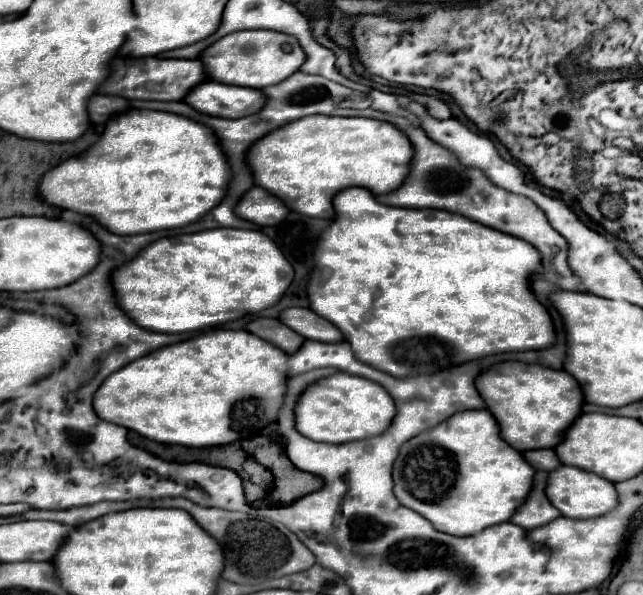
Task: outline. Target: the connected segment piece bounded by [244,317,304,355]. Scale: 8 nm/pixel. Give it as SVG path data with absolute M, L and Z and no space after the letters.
M256 317L252 319L246 327L246 331L258 335L260 339L272 343L274 347L282 349L284 353L292 355L300 349L300 345L304 343L304 337L294 333L290 327L282 325L278 319L268 319L268 317Z

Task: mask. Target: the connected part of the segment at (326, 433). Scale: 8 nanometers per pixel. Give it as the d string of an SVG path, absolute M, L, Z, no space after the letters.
M342 371L308 385L294 407L296 431L312 441L322 443L348 443L380 435L388 429L394 415L396 405L378 383Z

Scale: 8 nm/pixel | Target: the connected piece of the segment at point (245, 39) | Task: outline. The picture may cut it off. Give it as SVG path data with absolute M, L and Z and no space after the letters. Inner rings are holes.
M238 31L212 43L206 51L202 51L198 59L206 67L206 77L212 81L264 89L270 83L280 83L282 79L288 79L294 71L298 71L306 55L292 35L276 31ZM224 77L234 77L234 81L228 81Z

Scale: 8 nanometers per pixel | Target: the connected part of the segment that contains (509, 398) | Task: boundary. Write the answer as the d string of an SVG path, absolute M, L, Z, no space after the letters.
M502 361L488 367L476 379L488 411L500 427L502 439L516 451L550 449L564 439L564 431L582 413L584 395L572 375L562 369L550 369L538 363Z

